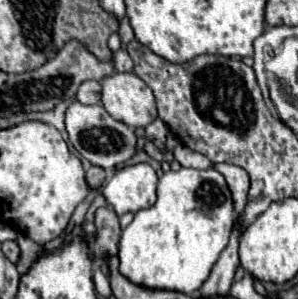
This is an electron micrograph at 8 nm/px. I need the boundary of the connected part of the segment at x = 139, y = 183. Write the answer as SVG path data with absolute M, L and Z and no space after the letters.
M136 163L118 169L104 185L102 193L118 215L124 215L126 211L136 213L156 201L156 183L156 171L148 163Z

